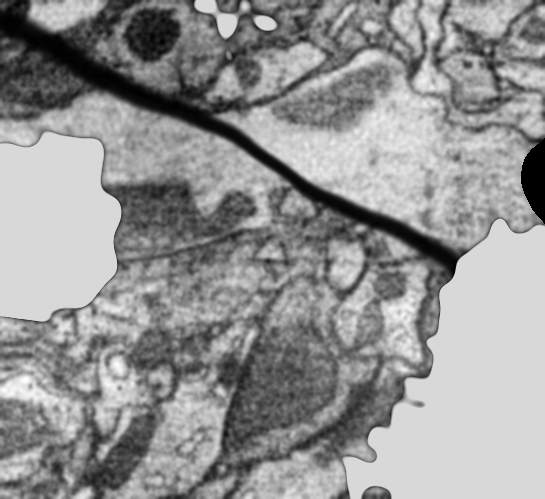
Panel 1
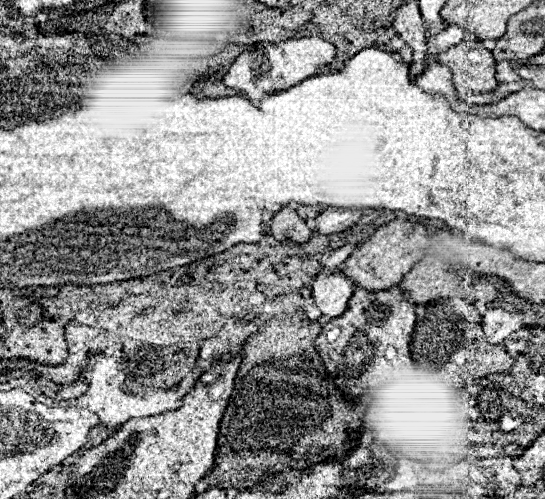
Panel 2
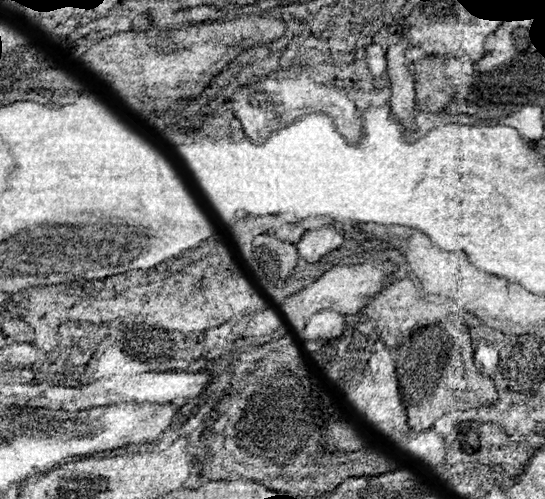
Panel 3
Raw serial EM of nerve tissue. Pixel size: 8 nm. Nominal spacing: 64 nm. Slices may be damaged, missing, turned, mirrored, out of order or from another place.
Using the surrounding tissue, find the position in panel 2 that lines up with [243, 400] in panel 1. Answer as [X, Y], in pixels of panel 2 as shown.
[237, 411]

